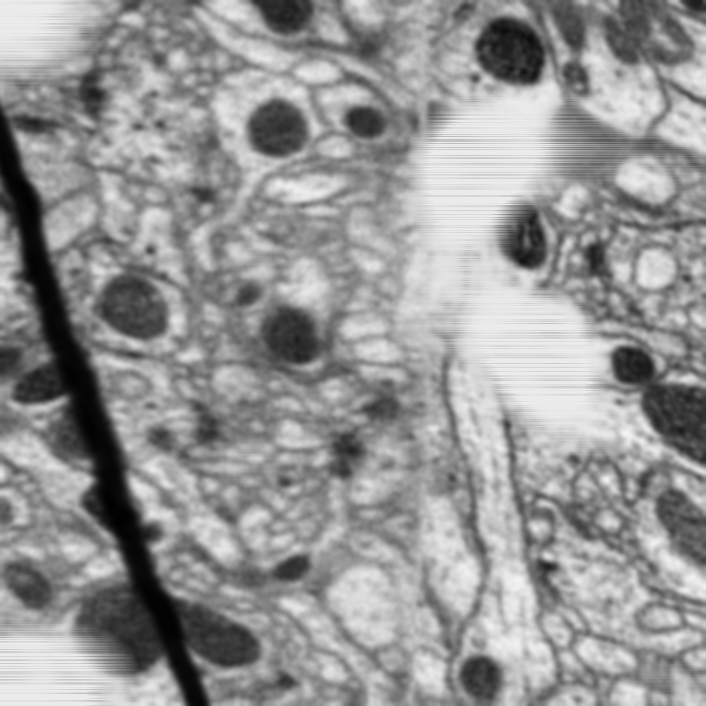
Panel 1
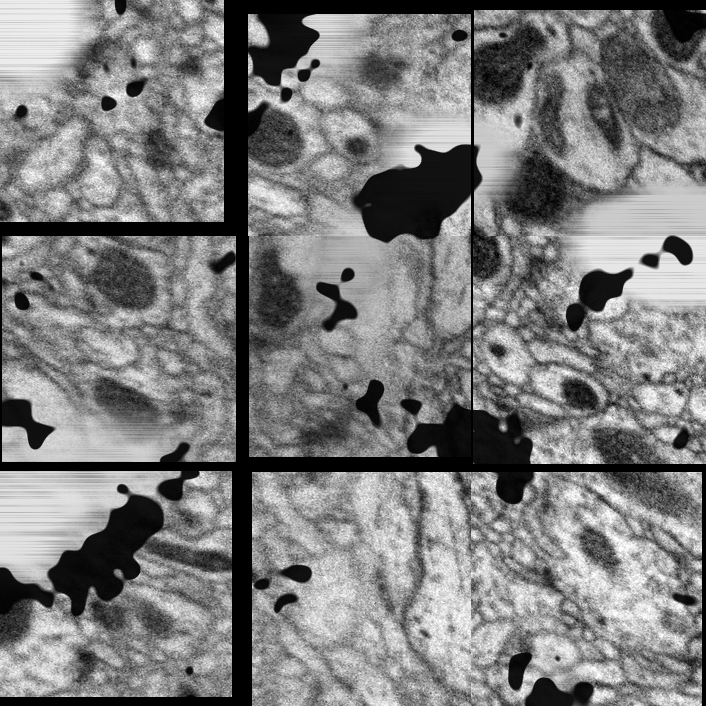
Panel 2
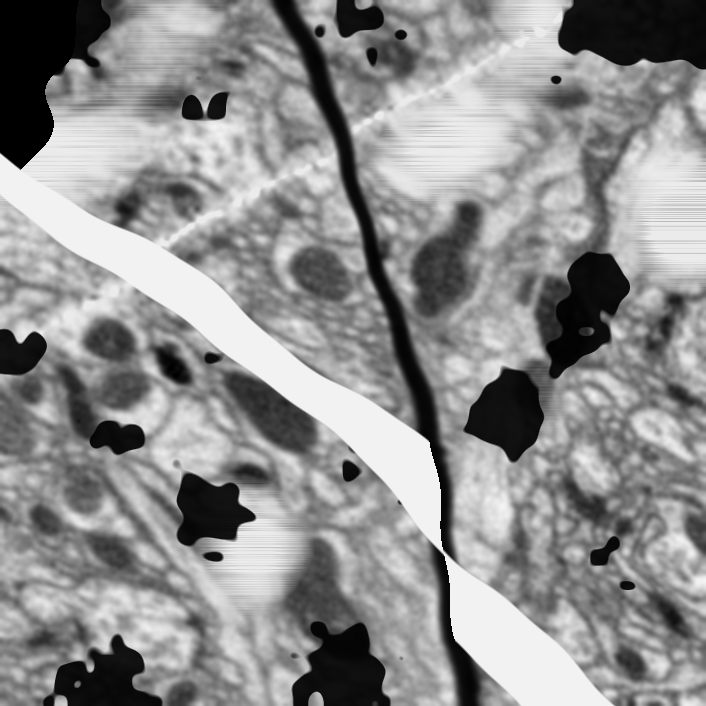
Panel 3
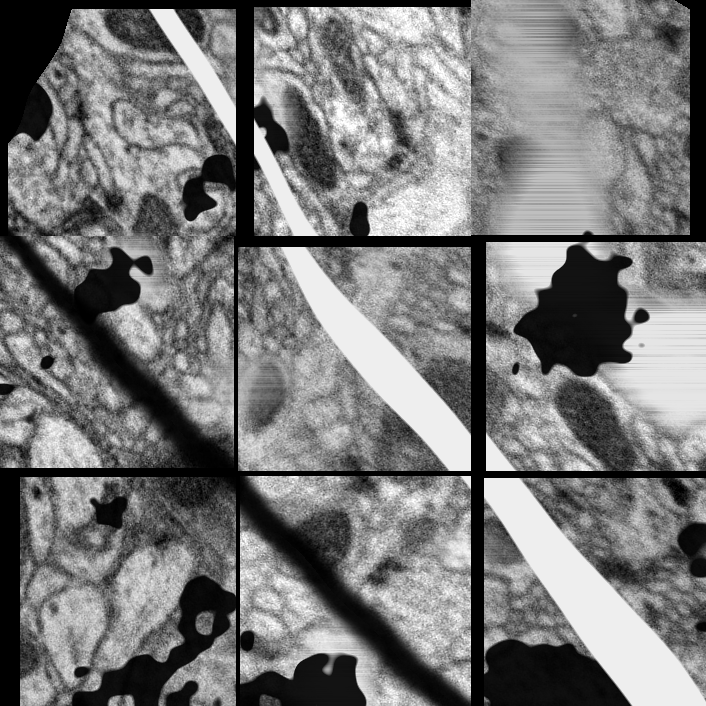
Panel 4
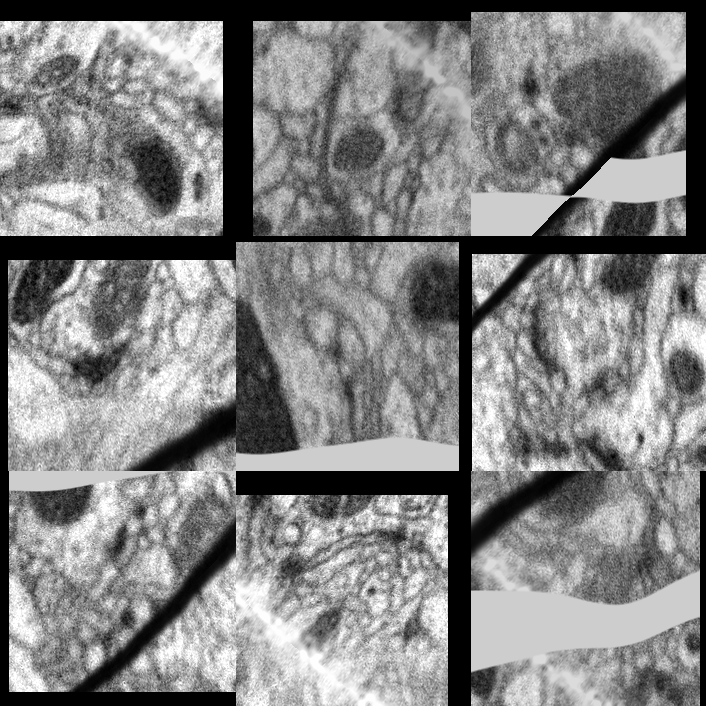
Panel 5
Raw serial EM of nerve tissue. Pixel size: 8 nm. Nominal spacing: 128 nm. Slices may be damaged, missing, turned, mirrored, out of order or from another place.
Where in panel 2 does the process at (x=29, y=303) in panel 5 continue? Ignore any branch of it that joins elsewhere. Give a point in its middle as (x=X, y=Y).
(x=550, y=652)

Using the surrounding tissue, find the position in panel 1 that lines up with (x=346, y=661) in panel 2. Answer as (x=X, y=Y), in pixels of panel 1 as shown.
(x=399, y=656)

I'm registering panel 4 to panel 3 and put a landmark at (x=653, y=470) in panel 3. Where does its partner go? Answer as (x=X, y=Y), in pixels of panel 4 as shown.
(x=166, y=293)

